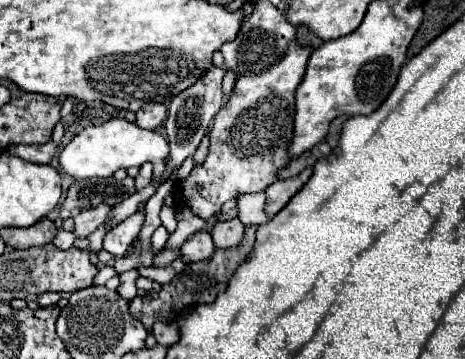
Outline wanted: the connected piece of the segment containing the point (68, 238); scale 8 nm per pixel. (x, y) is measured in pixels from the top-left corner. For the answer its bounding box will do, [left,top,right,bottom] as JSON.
[54,230,76,250]

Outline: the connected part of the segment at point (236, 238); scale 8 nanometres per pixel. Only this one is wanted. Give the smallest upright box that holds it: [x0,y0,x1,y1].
[212,218,246,250]

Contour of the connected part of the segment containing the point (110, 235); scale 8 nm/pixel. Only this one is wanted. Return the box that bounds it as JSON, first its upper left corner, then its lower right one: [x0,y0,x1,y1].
[104,214,144,258]

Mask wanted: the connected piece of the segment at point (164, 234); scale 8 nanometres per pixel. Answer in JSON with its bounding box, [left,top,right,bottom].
[152,225,169,254]

